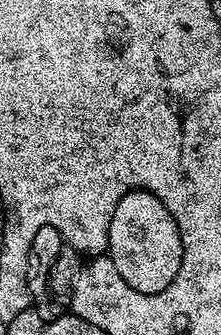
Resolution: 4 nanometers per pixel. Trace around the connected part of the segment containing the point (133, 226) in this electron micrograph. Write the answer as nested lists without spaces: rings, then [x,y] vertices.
[[[142,190],[125,194],[121,202],[117,202],[117,210],[113,210],[113,218],[109,222],[109,234],[107,235],[106,255],[110,256],[117,274],[133,286],[141,294],[157,294],[177,278],[177,270],[181,270],[181,234],[173,214],[160,202],[159,198],[151,192]]]

